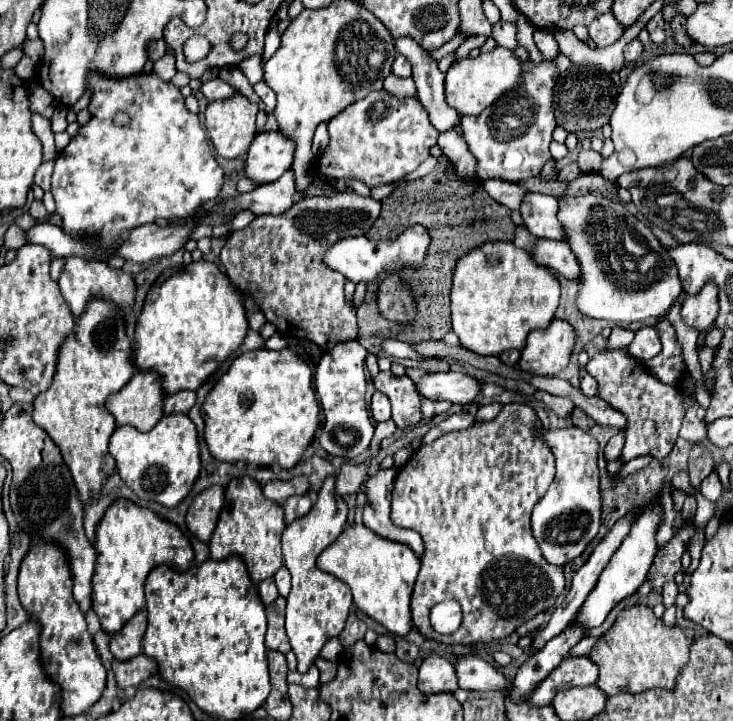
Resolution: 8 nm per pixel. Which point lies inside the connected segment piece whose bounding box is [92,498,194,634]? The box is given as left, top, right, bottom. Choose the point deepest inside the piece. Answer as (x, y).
(131, 540)

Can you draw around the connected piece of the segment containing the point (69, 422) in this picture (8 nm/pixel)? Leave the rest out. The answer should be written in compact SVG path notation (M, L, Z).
M92 300L86 306L86 312L76 320L74 334L68 336L68 340L64 340L64 344L60 346L60 356L58 356L58 366L56 366L56 376L52 386L46 392L38 394L34 400L34 422L40 428L44 428L48 436L54 440L54 444L60 448L60 454L72 474L82 504L96 500L100 496L108 474L112 474L116 468L116 462L112 460L112 456L108 456L108 440L116 430L116 420L106 410L106 400L114 392L120 392L128 384L132 374L134 374L134 362L130 356L130 342L124 332L122 314L116 310L114 304L106 300Z

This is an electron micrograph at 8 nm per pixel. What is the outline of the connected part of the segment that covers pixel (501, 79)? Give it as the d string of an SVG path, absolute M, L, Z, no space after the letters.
M496 46L492 52L480 54L478 58L464 58L446 72L446 102L458 114L480 114L484 108L492 106L500 96L520 88L522 60L514 56L512 50Z

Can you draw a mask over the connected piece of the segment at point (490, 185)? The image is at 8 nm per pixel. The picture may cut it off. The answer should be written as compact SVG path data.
M484 180L484 190L494 198L496 202L504 204L510 210L518 210L518 204L526 190L514 182L504 182L504 180Z

